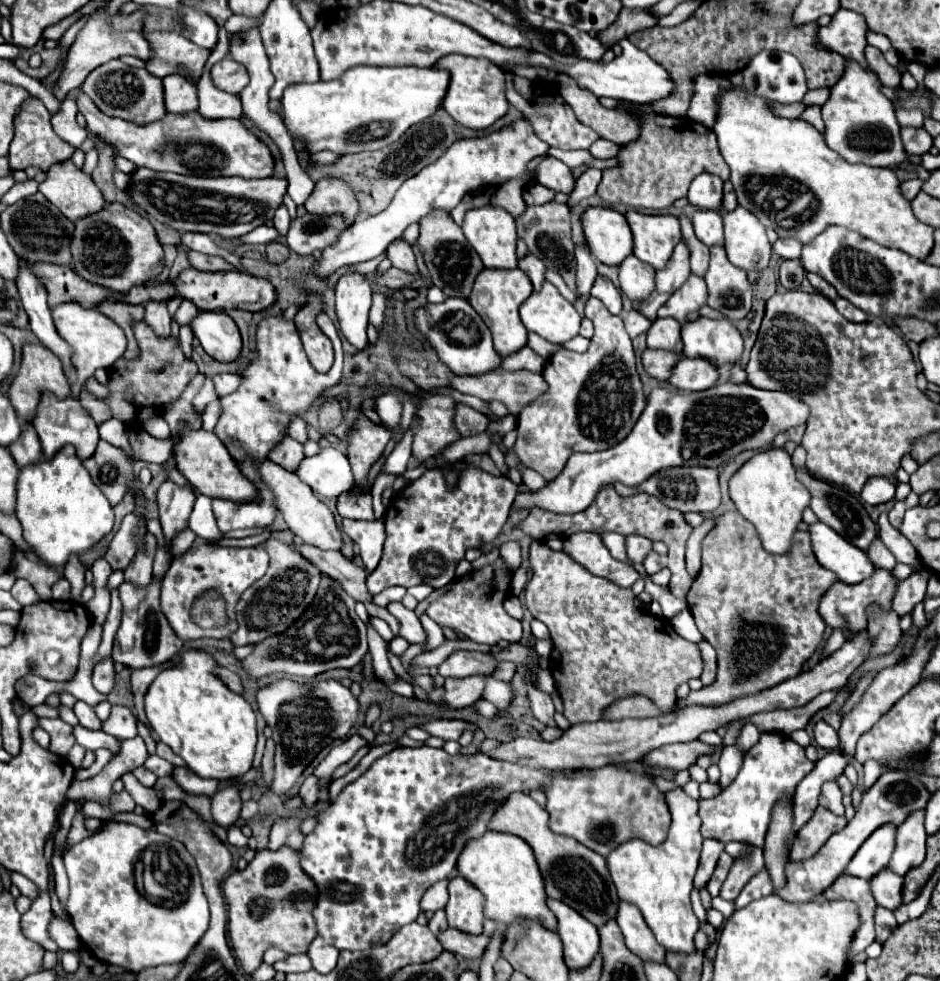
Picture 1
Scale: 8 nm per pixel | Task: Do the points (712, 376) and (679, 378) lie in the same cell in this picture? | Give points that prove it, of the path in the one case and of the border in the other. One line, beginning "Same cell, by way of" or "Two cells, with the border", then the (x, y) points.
Same cell, by way of (695, 384)

